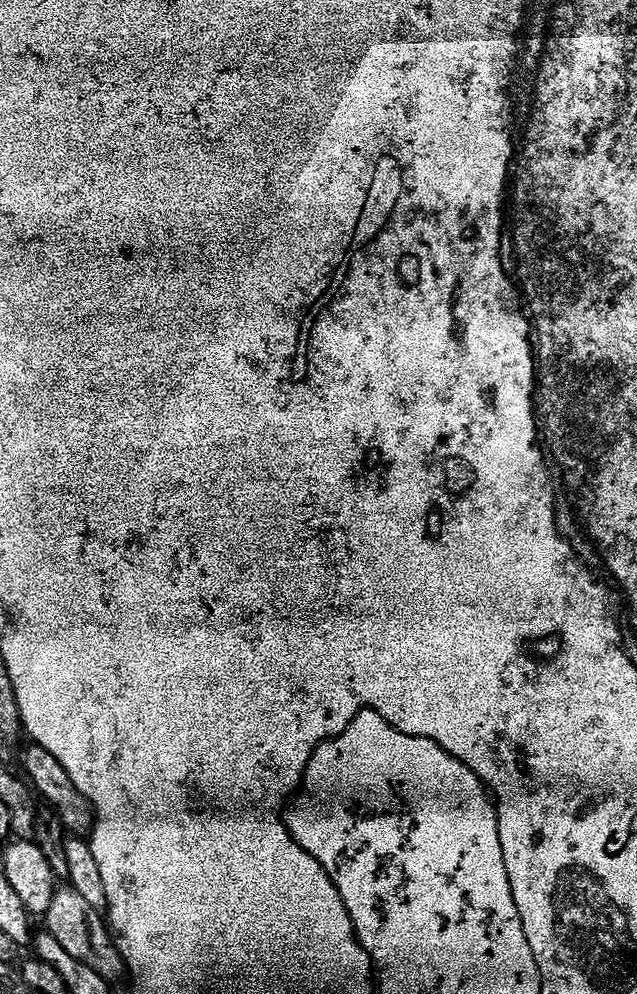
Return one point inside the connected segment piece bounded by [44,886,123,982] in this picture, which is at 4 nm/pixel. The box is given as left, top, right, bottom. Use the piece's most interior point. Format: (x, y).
(81, 930)

